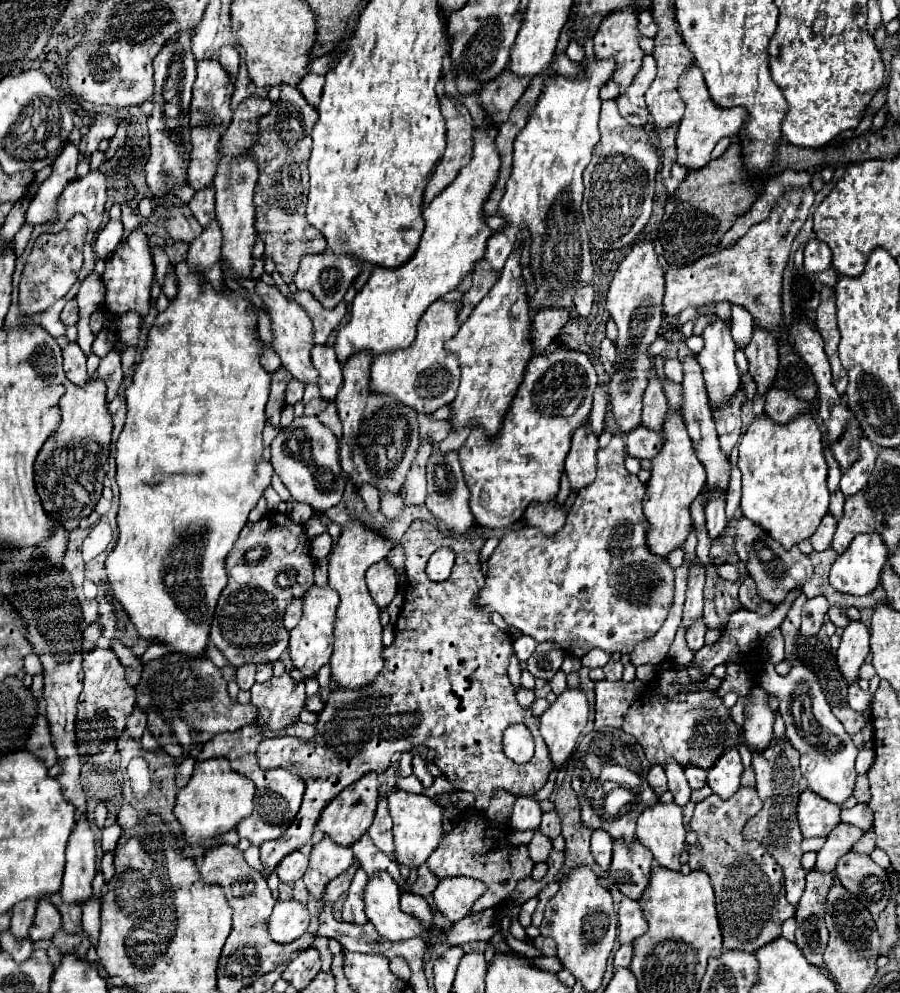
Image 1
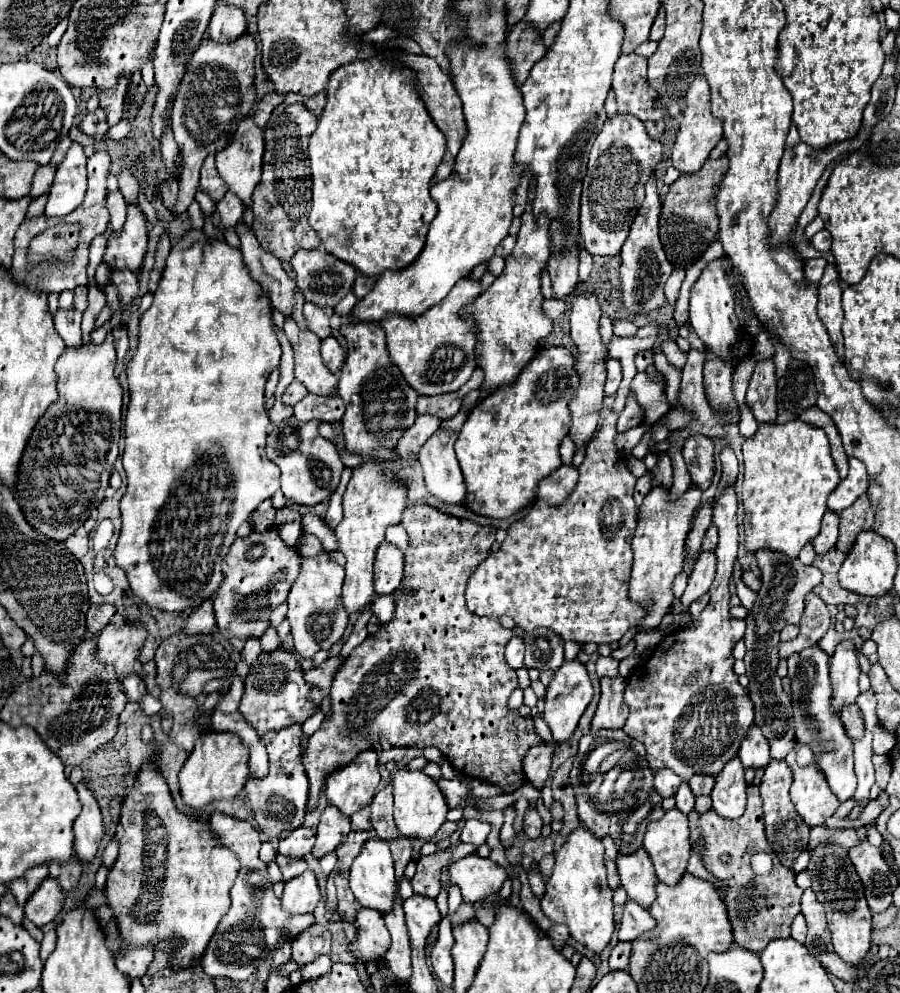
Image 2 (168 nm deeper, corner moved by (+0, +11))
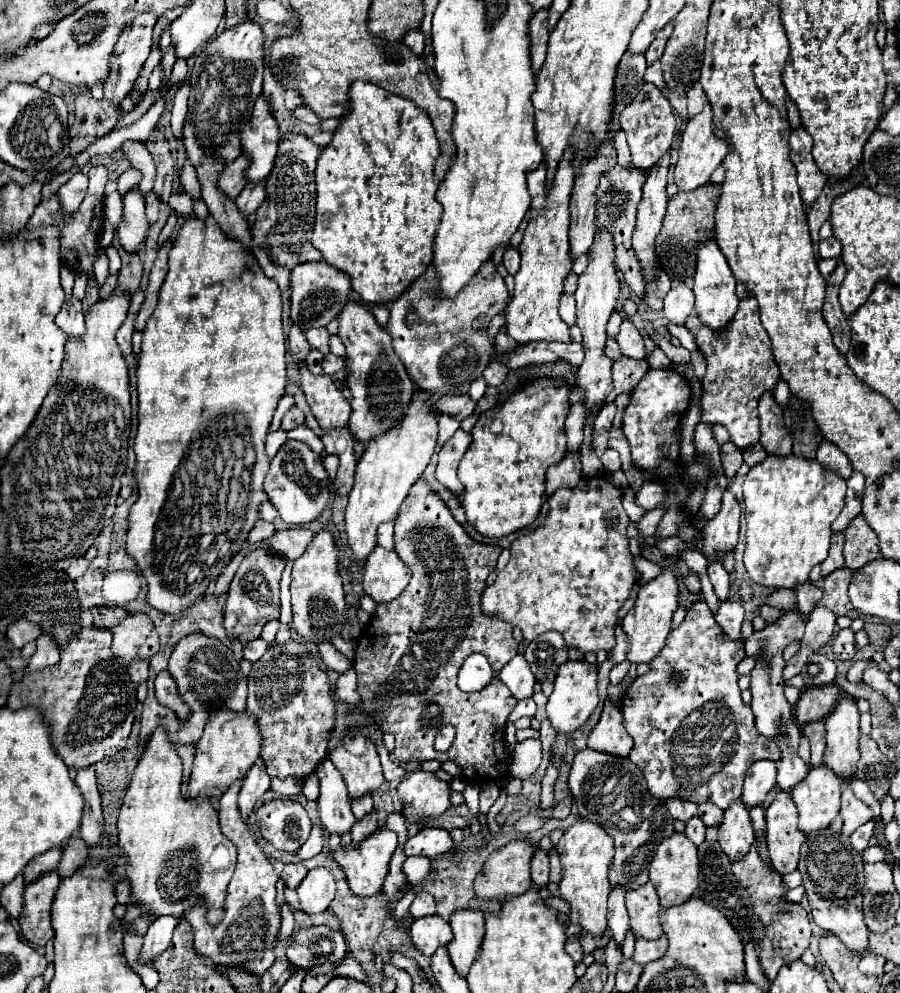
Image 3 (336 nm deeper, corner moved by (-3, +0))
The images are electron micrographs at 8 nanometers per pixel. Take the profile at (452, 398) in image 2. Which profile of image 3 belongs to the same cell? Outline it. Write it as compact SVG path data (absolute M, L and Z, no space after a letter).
M444 395L442 399L434 401L432 407L436 413L446 413L446 415L462 421L474 413L476 403L468 395Z

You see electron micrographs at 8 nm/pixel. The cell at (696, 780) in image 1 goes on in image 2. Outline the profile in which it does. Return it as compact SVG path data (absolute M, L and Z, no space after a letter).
M693 776L691 780L689 780L689 788L691 788L691 792L695 794L695 796L709 796L711 794L711 788L713 788L713 784L715 784L715 778L713 776Z

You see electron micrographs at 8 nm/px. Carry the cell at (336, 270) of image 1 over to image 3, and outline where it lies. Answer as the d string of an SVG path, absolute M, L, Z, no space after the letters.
M324 261L318 263L302 263L292 269L292 311L290 319L302 331L306 327L326 327L338 313L344 309L348 297L352 293L350 277Z

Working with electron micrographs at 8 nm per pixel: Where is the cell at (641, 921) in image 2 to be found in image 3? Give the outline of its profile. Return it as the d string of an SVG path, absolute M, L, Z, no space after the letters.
M636 937L636 945L634 945L634 955L632 961L646 965L650 961L660 959L666 953L666 937L658 937L658 939L644 939L644 937Z

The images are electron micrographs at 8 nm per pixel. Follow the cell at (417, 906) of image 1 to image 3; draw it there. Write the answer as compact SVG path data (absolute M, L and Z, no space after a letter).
M426 915L412 923L414 947L424 955L434 955L438 947L446 947L452 939L450 925L440 915Z

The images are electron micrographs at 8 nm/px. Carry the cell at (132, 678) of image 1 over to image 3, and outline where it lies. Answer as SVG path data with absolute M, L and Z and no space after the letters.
M160 671L156 681L154 681L154 689L156 689L156 699L160 705L172 709L180 719L186 719L188 715L188 707L186 703L178 697L178 689L174 679L170 677L168 671Z

